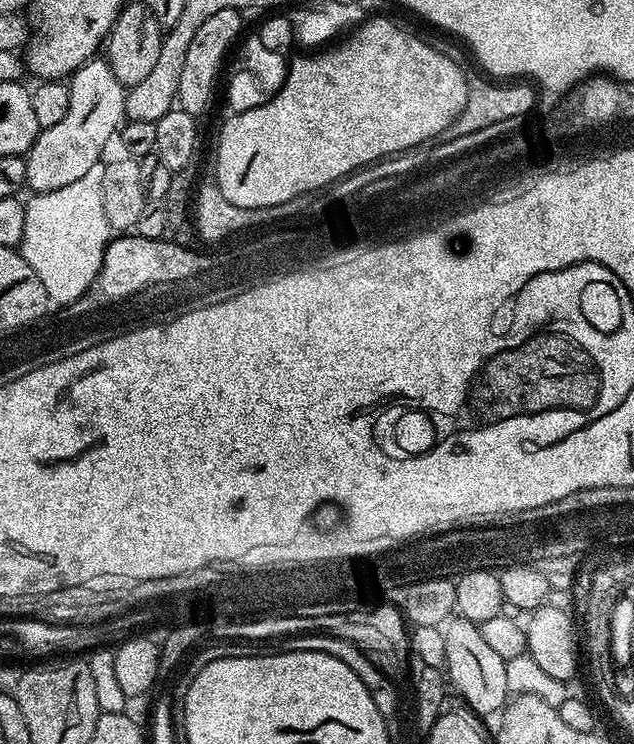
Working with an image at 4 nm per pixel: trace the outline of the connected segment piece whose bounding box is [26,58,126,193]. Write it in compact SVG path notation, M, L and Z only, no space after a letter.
M93 58L72 73L70 110L55 126L40 129L32 148L26 154L26 185L33 193L62 190L70 182L78 182L90 166L101 163L104 147L117 135L124 115L125 85L114 78L107 59Z

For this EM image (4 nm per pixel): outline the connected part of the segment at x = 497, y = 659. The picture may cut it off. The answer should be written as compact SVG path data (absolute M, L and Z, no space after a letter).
M452 618L443 625L443 629L446 638L444 668L451 687L452 684L456 687L457 694L473 708L471 711L477 717L488 716L496 711L499 713L510 696L506 686L506 661L492 647L486 646L480 633L480 625Z

